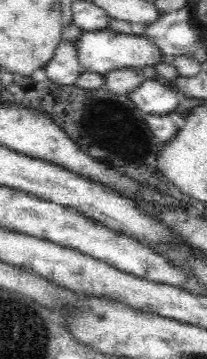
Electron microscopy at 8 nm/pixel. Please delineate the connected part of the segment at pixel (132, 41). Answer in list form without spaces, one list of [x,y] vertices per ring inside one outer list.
[[[110,28],[108,30],[94,30],[94,32],[82,32],[78,42],[78,58],[84,68],[84,72],[94,72],[100,76],[106,76],[112,70],[120,68],[138,68],[144,70],[146,66],[156,66],[158,62],[172,62],[166,58],[160,48],[150,44],[146,36],[136,36],[136,34],[116,34]]]

